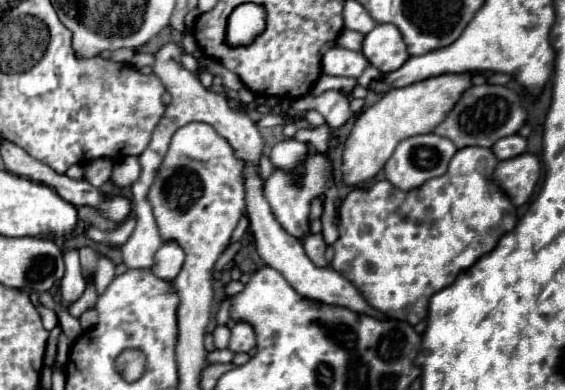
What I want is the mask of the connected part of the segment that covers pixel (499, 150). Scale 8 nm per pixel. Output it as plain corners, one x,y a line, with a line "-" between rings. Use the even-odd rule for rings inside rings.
513,134
509,138
501,138
501,142
495,142
491,146
491,150
497,156
497,160
507,160
507,158
515,158
515,156
523,154
525,146
527,146
527,140
519,134

